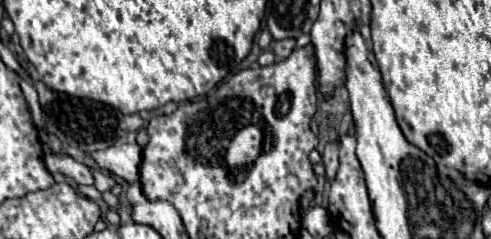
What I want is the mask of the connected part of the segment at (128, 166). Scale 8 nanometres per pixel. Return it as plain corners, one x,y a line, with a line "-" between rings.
124,143
112,145
102,151
90,153
100,169
110,171
126,179
128,183
136,183
140,179
140,163
142,163
142,147
138,143

